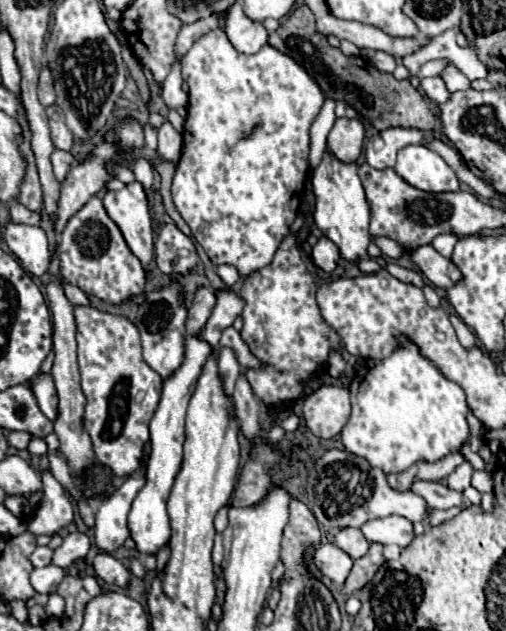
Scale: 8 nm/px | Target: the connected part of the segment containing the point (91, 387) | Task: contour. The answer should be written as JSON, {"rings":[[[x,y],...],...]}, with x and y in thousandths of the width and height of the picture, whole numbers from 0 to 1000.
{"rings":[[[146,485],[146,504],[150,504],[150,542],[154,542],[154,583],[162,596],[162,618],[170,628],[170,656],[166,656],[166,675],[182,694],[186,719],[194,732],[221,745],[225,754],[257,754],[277,742],[281,710],[296,697],[292,685],[292,662],[308,653],[316,618],[320,618],[320,596],[308,593],[281,567],[277,552],[277,529],[269,517],[241,504],[213,494],[194,494],[178,485]]]}

